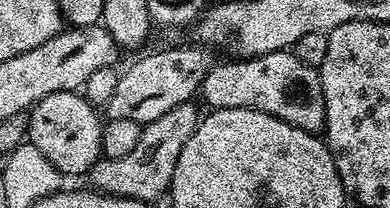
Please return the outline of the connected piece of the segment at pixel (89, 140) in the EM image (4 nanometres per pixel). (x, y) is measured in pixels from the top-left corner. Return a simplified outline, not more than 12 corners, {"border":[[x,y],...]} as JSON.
{"border":[[57,91],[27,113],[27,141],[61,175],[103,157],[96,106]]}

